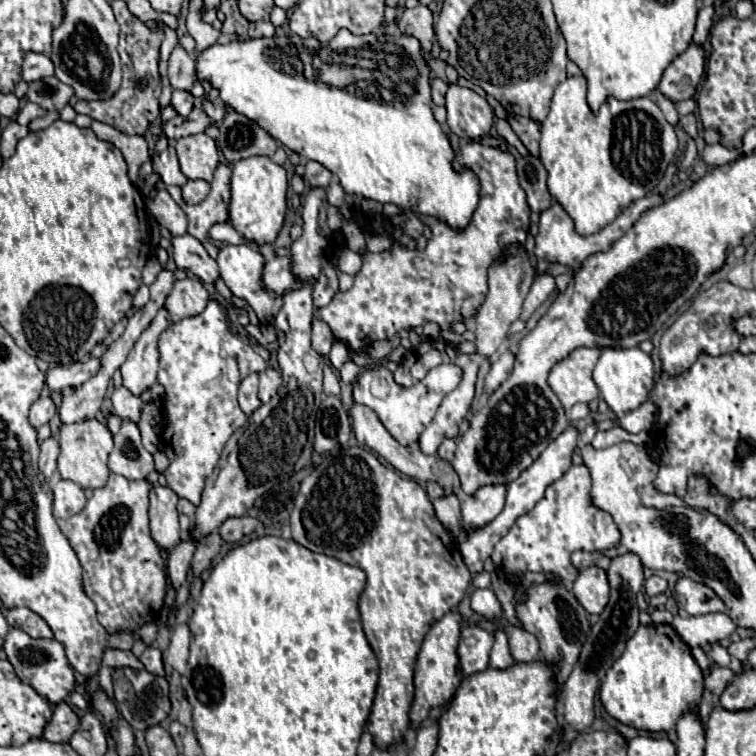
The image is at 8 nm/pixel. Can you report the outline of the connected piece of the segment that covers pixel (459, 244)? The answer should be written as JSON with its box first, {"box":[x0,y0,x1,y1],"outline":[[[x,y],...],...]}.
{"box":[314,143,530,353],"outline":[[[468,143],[456,153],[456,169],[460,167],[470,167],[482,183],[480,203],[474,211],[472,223],[464,231],[456,233],[444,223],[434,223],[432,237],[422,253],[416,249],[400,247],[400,245],[394,245],[390,251],[384,251],[384,253],[366,253],[362,257],[364,261],[362,269],[354,277],[354,287],[346,293],[336,293],[330,305],[316,309],[314,317],[318,321],[324,321],[330,327],[334,339],[344,343],[350,351],[364,353],[366,343],[372,345],[374,341],[380,341],[380,339],[392,339],[400,329],[414,329],[428,321],[436,321],[442,329],[450,329],[454,321],[472,319],[488,293],[488,279],[486,279],[488,263],[492,263],[492,259],[500,253],[500,247],[504,247],[504,243],[526,241],[528,225],[530,225],[530,207],[516,179],[514,157],[494,147]]]}

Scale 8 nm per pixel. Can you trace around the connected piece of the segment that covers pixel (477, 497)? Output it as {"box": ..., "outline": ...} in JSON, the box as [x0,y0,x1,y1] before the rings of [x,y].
{"box":[462,485,504,527],"outline":[[[482,485],[470,497],[462,499],[462,523],[466,527],[480,527],[492,521],[504,507],[504,485]]]}

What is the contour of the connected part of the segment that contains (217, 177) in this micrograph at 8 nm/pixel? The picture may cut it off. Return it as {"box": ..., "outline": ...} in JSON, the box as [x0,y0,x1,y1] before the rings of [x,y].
{"box":[166,163,232,259],"outline":[[[224,163],[218,165],[214,171],[214,181],[212,181],[212,191],[208,197],[198,203],[198,205],[188,205],[184,202],[181,195],[181,188],[177,186],[166,186],[172,198],[182,207],[188,215],[188,233],[196,239],[200,239],[204,248],[212,257],[216,259],[219,248],[216,247],[208,238],[208,229],[218,223],[218,221],[228,221],[228,195],[230,195],[230,175],[232,169]]]}

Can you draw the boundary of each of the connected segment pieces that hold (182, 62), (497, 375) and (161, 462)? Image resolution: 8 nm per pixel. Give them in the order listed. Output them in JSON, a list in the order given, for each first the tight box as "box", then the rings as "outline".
[{"box":[168,45,196,91],"outline":[[[180,45],[174,47],[168,59],[168,79],[172,89],[184,89],[190,91],[196,77],[196,59],[194,55],[188,55]]]},{"box":[484,351,514,395],"outline":[[[504,351],[502,355],[498,355],[492,365],[490,365],[490,371],[486,375],[486,381],[484,381],[484,389],[486,389],[486,395],[492,395],[496,391],[496,387],[508,379],[510,371],[512,371],[512,365],[514,365],[514,355],[510,351]]]},{"box":[153,451,170,485],"outline":[[[157,451],[153,455],[153,459],[155,464],[155,470],[160,472],[158,485],[166,485],[165,471],[170,462],[168,461],[168,458],[166,457],[166,455],[161,451]]]}]

